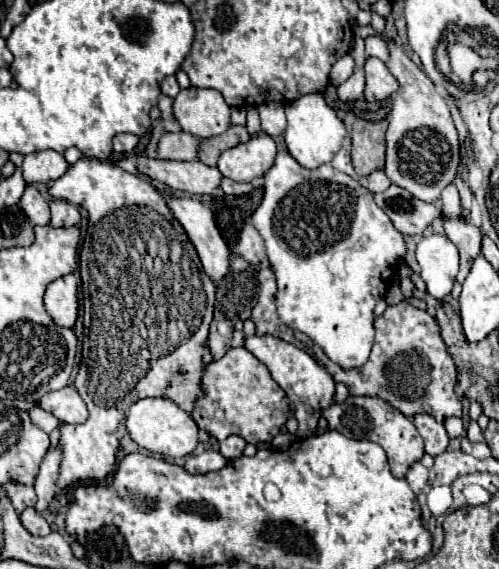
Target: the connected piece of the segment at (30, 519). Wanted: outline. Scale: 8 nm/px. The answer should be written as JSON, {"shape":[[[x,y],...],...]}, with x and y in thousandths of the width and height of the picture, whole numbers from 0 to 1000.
{"shape":[[[66,891],[50,895],[42,905],[42,919],[50,923],[50,930],[66,940],[98,940],[102,937],[102,923],[90,916],[90,909],[82,902],[74,902]]]}

